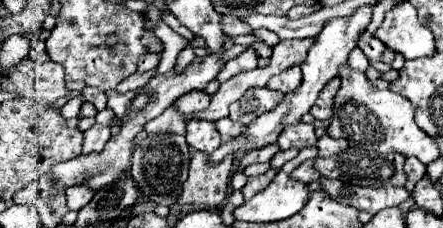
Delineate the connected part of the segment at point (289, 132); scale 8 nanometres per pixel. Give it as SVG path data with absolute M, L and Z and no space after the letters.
M300 123L298 127L286 127L286 131L282 131L282 135L278 137L278 145L282 151L296 147L314 147L316 145L316 135L314 135L314 125L308 123Z

